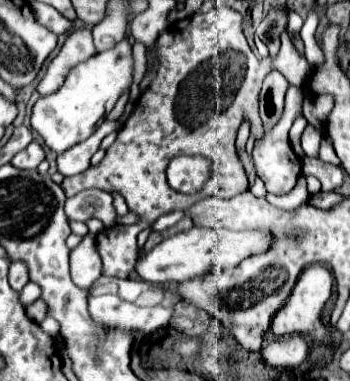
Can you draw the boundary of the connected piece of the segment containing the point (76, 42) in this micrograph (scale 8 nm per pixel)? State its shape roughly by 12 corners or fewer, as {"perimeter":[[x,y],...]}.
{"perimeter":[[89,29],[73,31],[37,91],[55,93],[97,51]]}

